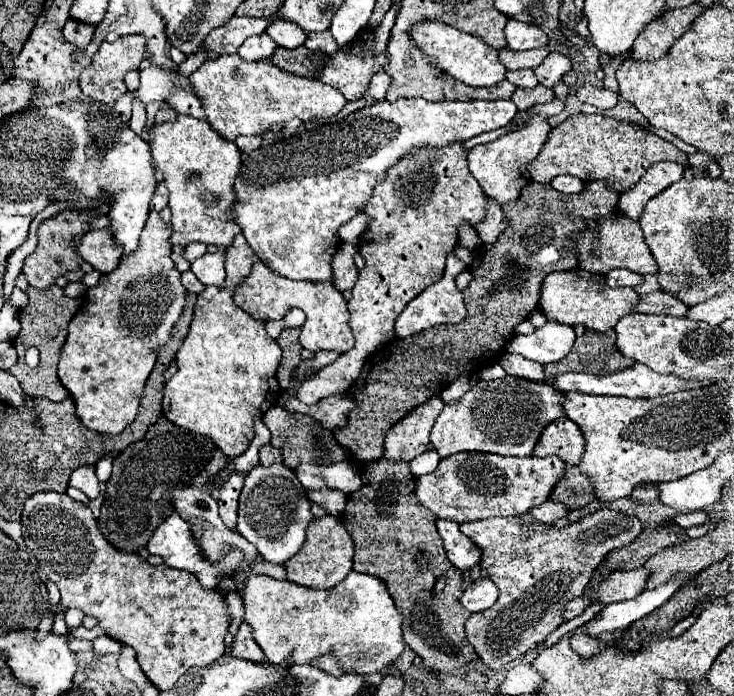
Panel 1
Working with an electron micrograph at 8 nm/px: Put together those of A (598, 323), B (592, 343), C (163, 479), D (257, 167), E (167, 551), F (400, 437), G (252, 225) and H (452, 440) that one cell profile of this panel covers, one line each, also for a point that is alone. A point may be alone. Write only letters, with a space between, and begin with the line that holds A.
A
B
C
D G
E
F
H

